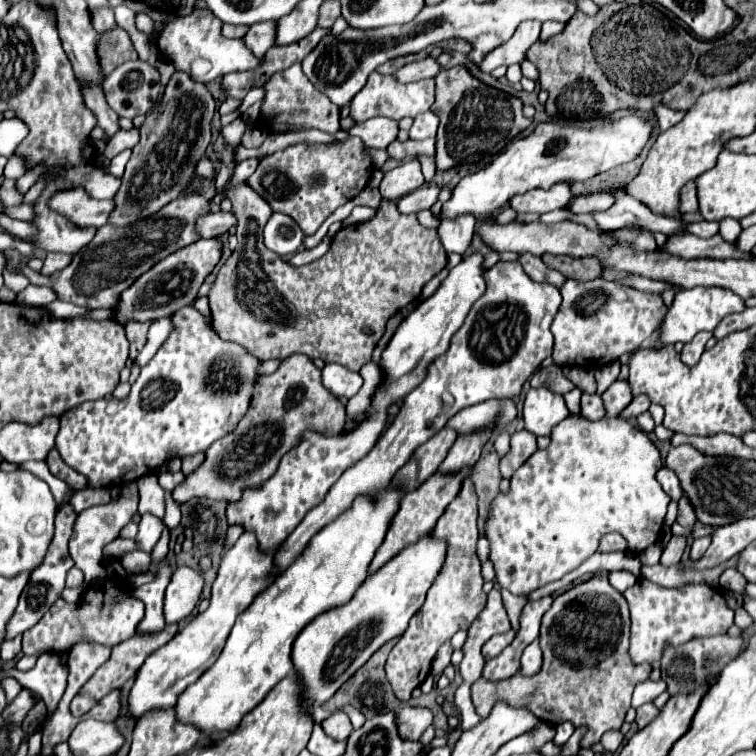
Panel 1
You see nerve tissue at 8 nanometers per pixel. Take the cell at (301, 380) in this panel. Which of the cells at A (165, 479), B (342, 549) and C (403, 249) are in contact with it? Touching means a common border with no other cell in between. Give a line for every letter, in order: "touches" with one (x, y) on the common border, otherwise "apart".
A: touches (180, 483)
B: apart
C: touches (299, 353)

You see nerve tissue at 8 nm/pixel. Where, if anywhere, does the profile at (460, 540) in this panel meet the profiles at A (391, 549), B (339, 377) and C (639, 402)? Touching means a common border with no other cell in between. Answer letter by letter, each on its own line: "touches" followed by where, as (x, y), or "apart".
A: touches (449, 503)
B: apart
C: apart

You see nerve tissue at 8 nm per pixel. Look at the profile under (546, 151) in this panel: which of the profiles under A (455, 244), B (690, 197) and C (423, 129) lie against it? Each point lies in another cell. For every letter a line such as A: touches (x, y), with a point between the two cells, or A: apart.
A: touches (460, 216)
B: apart
C: apart

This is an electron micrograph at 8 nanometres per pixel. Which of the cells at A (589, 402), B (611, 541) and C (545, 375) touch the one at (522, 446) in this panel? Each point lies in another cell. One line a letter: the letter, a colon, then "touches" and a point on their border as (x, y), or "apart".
A: apart
B: apart
C: apart

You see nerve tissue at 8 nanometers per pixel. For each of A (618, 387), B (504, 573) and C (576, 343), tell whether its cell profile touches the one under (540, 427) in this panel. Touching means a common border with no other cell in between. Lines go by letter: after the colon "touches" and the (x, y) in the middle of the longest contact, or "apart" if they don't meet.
A: apart
B: touches (559, 422)
C: apart

